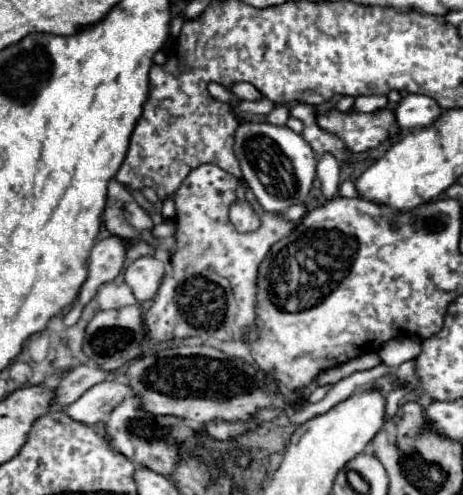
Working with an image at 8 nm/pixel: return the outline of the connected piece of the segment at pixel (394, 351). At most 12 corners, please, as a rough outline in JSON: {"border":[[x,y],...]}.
{"border":[[411,337],[387,341],[379,351],[393,371],[401,363],[417,359],[421,345]]}

